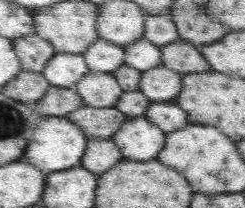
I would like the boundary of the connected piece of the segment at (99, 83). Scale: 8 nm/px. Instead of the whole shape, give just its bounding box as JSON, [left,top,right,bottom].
[74,72,124,108]

